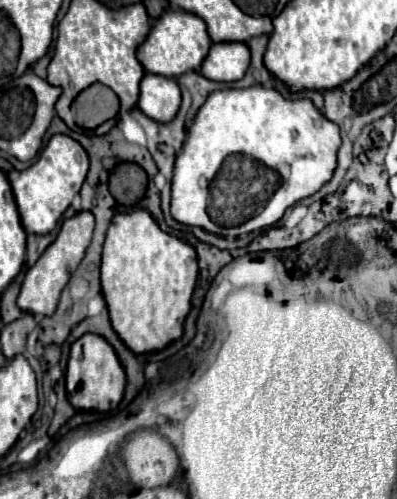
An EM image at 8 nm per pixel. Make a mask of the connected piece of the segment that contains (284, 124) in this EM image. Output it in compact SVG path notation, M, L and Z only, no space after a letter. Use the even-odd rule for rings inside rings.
M259 84L249 86L249 88L217 90L207 98L207 104L199 108L191 128L187 130L185 144L175 160L171 214L181 224L199 226L207 232L213 232L225 238L235 238L235 236L243 236L259 228L273 226L289 206L293 206L301 198L315 194L325 182L331 180L333 170L337 166L335 154L337 154L339 144L341 144L339 126L327 120L313 106L309 98L287 100L275 88L263 88ZM201 178L205 178L207 182L213 180L211 182L213 198L209 200L209 208L207 208L209 188L205 188L205 184L199 184ZM233 218L237 218L237 224L227 226L227 222L231 222Z

